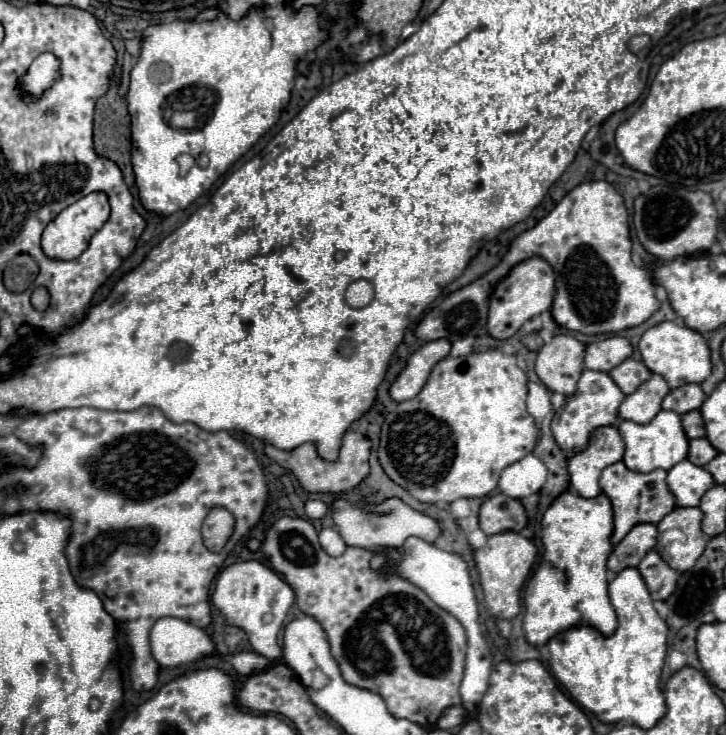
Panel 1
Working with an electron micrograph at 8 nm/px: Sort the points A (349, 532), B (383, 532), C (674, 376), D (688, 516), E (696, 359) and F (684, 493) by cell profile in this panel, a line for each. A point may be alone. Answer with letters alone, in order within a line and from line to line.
A B
C E
D
F

